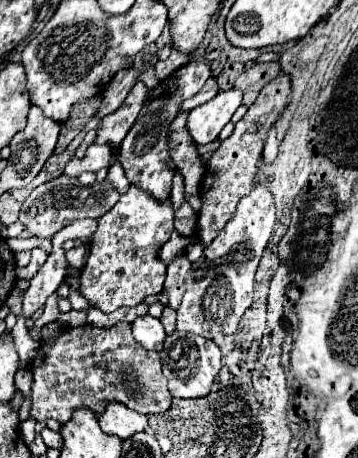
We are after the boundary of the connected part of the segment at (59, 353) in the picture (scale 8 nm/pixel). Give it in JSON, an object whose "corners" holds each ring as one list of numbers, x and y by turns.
{"corners":[[122,321,110,329,98,329,94,325,80,325,80,327,66,327,60,331,58,337,46,339,52,343,42,343,38,349,36,359,30,363,32,373,32,387,30,387,30,419,44,423,46,419,56,419,66,423,76,407,92,409,100,415,108,403,126,403,130,409,138,413,166,413,170,409,172,395,166,387,166,377,162,375,160,357,154,351,146,351,134,337,132,325]]}

